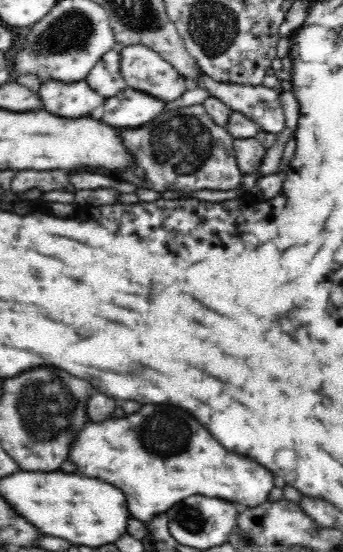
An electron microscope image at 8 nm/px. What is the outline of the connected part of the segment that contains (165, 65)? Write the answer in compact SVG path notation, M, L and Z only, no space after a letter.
M126 45L118 49L120 53L120 71L128 87L146 91L148 95L174 101L188 91L186 79L168 63L160 53L146 45Z

